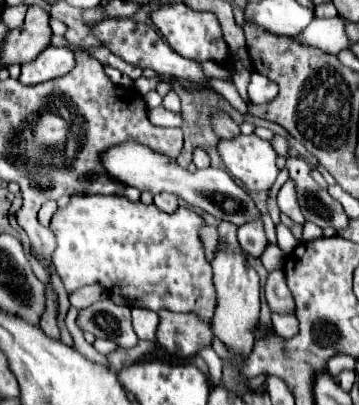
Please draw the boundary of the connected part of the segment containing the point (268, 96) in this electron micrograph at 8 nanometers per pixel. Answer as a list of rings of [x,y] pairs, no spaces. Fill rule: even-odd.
[[[254,72],[250,76],[250,84],[248,84],[248,96],[252,100],[252,104],[266,104],[272,102],[272,98],[276,98],[278,94],[278,86],[276,82],[268,80],[266,76]]]

